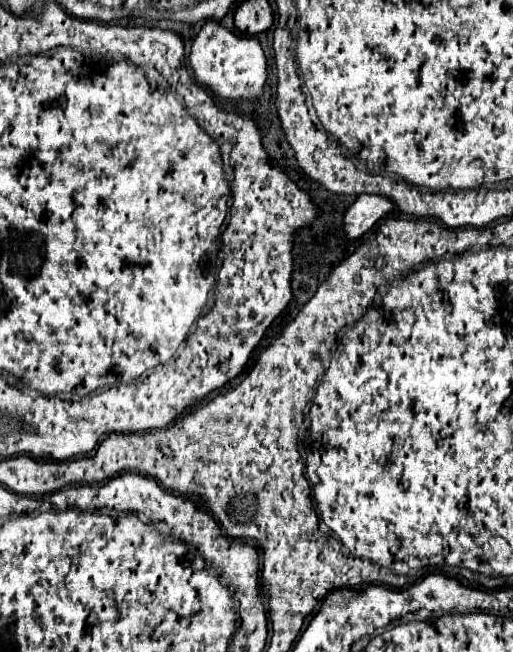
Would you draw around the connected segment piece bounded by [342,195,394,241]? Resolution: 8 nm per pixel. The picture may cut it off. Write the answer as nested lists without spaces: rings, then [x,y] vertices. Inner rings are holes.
[[[360,195],[344,215],[344,233],[346,239],[354,241],[362,237],[366,231],[374,227],[376,221],[380,221],[384,215],[388,215],[394,209],[394,203],[390,199],[382,199],[380,195]]]

